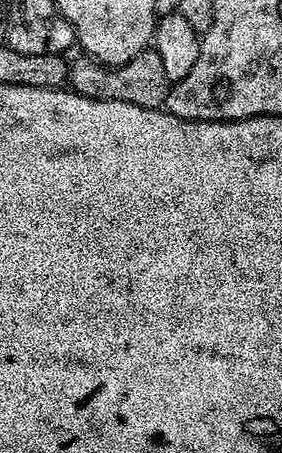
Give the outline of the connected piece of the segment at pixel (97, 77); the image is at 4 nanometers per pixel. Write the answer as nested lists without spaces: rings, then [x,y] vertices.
[[[153,48],[142,50],[133,61],[123,66],[104,66],[94,58],[78,56],[69,62],[69,86],[76,94],[93,100],[121,100],[125,104],[137,104],[141,108],[160,109],[166,103],[167,92],[173,83],[165,76],[161,56]]]

